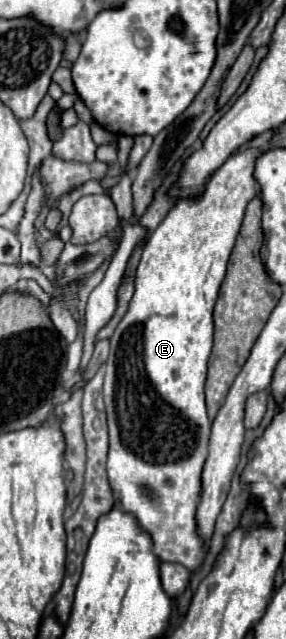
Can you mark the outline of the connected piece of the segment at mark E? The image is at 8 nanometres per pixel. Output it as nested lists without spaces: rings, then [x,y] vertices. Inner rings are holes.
[[[257,149],[231,155],[203,185],[201,193],[177,199],[151,233],[137,267],[135,295],[111,337],[111,353],[105,363],[103,399],[109,425],[107,479],[113,489],[113,499],[151,537],[151,551],[161,561],[181,563],[189,571],[195,571],[207,553],[207,545],[195,531],[195,507],[201,493],[201,469],[207,459],[211,433],[211,421],[205,411],[205,375],[215,331],[213,309],[245,205],[255,197],[253,163],[257,155]]]

